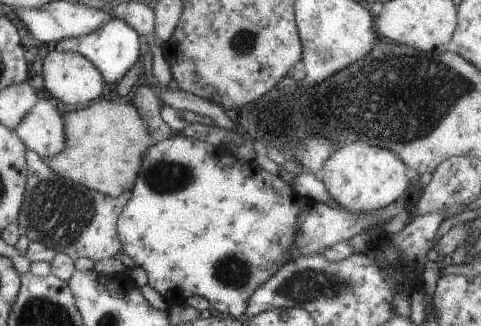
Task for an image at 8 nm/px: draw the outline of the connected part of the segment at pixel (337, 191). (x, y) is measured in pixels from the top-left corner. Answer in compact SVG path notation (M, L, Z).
M355 141L329 154L320 167L318 178L338 207L359 213L379 210L395 201L408 188L409 174L411 171L396 153Z

